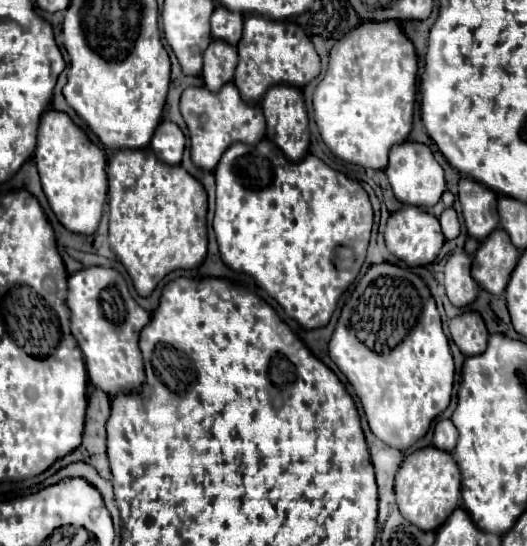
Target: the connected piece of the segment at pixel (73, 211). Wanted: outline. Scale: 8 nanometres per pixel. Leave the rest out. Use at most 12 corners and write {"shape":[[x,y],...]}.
{"shape":[[47,110],[35,164],[57,220],[93,234],[107,160],[65,112]]}

